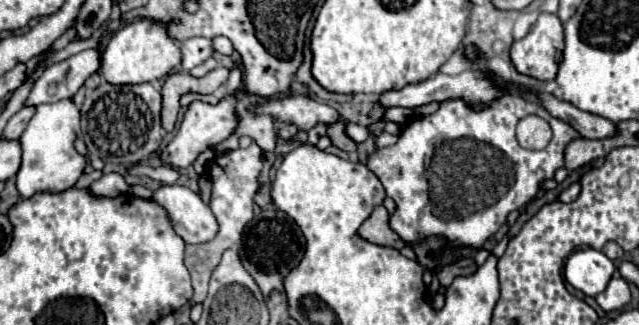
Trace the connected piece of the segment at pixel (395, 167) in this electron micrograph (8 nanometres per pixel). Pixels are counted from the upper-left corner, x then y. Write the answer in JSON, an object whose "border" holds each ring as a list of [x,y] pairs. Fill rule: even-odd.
{"border":[[[514,94],[494,98],[480,108],[474,108],[464,98],[450,98],[440,102],[440,108],[434,114],[418,116],[408,122],[394,146],[368,154],[366,166],[378,176],[386,194],[396,202],[396,212],[390,216],[390,228],[406,240],[406,244],[416,244],[428,236],[442,236],[450,248],[468,246],[478,250],[500,230],[512,210],[528,204],[538,194],[540,184],[554,178],[554,172],[564,166],[566,146],[576,138],[580,138],[580,134],[568,122],[554,118],[546,108],[538,108],[538,104],[530,104],[530,100],[522,100]],[[528,114],[544,118],[552,128],[552,140],[544,150],[526,150],[516,140],[516,124]]]}

